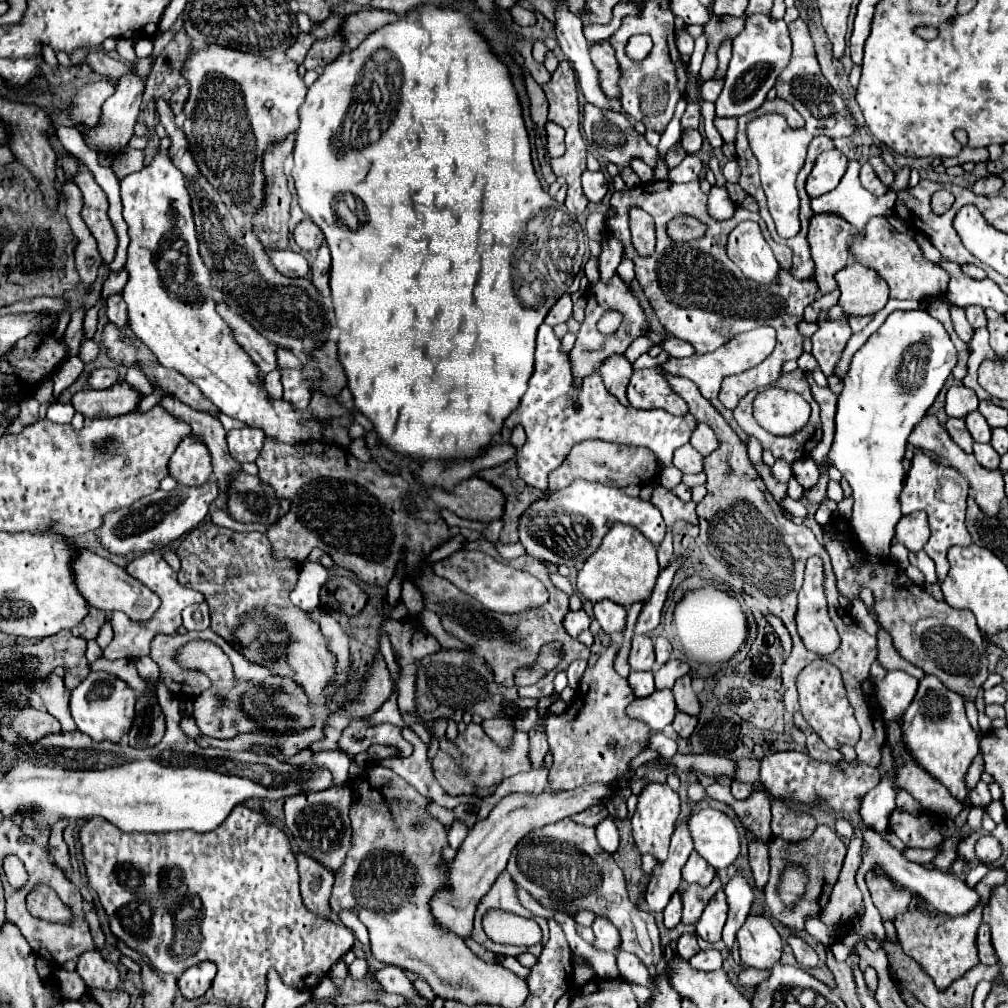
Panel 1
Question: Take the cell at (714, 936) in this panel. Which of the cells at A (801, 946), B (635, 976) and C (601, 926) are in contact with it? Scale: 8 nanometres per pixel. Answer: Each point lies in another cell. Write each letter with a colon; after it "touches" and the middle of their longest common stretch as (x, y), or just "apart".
A: apart
B: apart
C: apart

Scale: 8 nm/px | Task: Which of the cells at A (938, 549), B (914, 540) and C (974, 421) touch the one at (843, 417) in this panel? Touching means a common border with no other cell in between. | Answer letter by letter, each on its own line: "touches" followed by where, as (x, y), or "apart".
A: touches (899, 494)
B: touches (894, 527)
C: apart

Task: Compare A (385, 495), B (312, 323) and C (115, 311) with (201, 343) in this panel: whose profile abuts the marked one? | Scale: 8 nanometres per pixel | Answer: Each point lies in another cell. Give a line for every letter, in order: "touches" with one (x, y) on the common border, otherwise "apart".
A: touches (293, 443)
B: touches (191, 210)
C: touches (126, 307)

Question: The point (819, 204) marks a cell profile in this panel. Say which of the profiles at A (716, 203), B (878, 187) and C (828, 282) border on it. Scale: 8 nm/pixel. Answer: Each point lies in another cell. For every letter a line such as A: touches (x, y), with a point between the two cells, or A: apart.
A: apart
B: touches (865, 187)
C: touches (838, 215)

